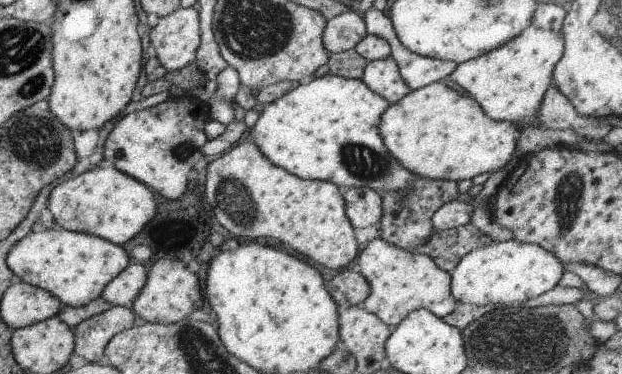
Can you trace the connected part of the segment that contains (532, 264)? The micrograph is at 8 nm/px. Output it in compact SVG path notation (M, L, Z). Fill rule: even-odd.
M511 238L472 249L461 257L449 274L451 295L458 303L476 306L516 304L554 288L562 273L561 262L554 253L537 244L521 243Z

